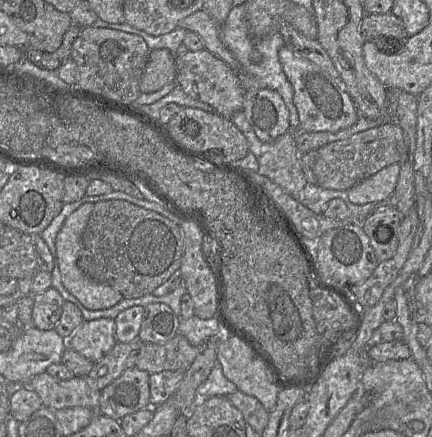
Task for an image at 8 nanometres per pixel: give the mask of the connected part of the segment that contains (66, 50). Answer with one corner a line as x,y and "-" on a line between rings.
72,25
63,37
61,46
53,53
40,51
32,47
23,49
23,55
40,68
58,70
71,58
73,43
82,30
78,25

